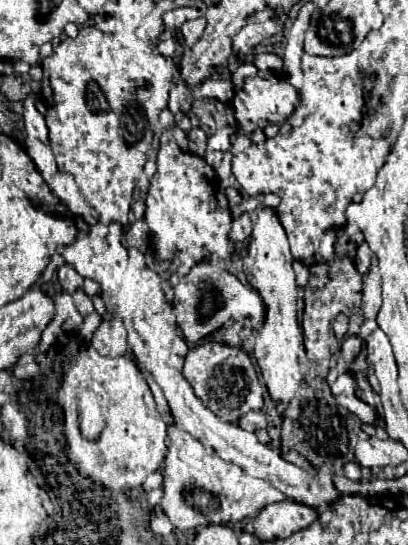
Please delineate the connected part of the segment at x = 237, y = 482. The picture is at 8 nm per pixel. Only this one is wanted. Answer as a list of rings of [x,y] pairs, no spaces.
[[[177,429],[177,441],[169,443],[161,465],[161,509],[179,529],[195,529],[207,523],[237,523],[255,515],[263,505],[283,501],[285,495],[263,479],[253,479],[245,471],[221,459],[216,453],[206,452],[205,447],[189,433]]]

